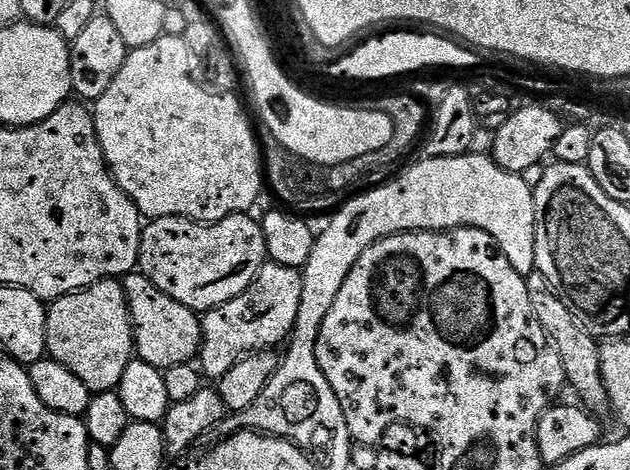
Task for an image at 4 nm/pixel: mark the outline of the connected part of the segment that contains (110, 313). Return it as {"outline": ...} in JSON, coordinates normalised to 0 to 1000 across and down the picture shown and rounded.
{"outline":[[[168,591],[132,617],[86,636],[75,651],[75,751],[87,768],[103,774],[103,783],[110,783],[110,791],[125,802],[129,817],[140,821],[151,838],[187,832],[198,783],[205,783],[216,760],[214,691],[208,685],[208,655],[194,598]]]}

